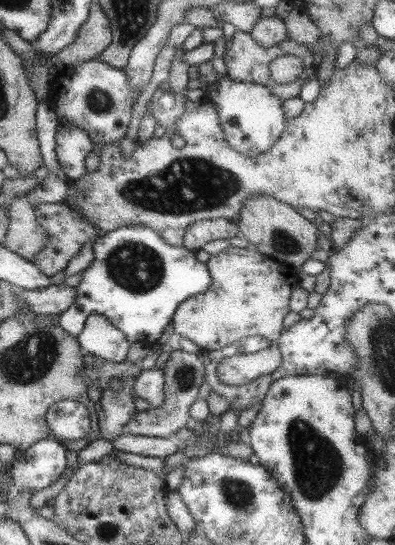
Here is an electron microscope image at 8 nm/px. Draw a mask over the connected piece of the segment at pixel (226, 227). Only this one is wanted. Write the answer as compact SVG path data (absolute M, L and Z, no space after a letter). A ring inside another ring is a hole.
M225 218L215 220L201 220L186 226L182 236L182 247L190 251L201 249L206 242L212 240L229 239L239 235L236 224Z

